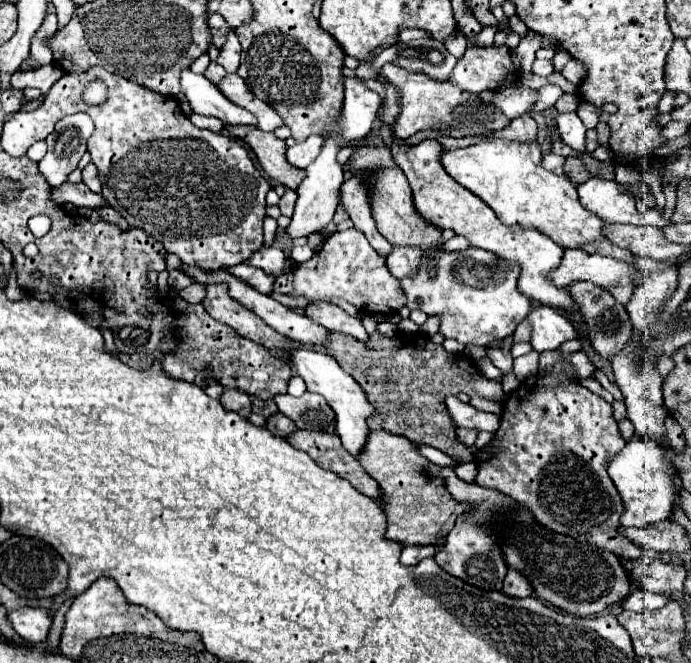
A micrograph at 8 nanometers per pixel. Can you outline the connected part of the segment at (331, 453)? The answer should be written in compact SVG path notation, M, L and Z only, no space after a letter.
M296 430L292 436L288 436L288 444L310 454L310 458L320 468L346 478L358 492L370 496L376 502L382 502L382 494L380 494L382 490L378 488L378 482L370 478L366 470L360 466L360 462L344 450L338 434Z

